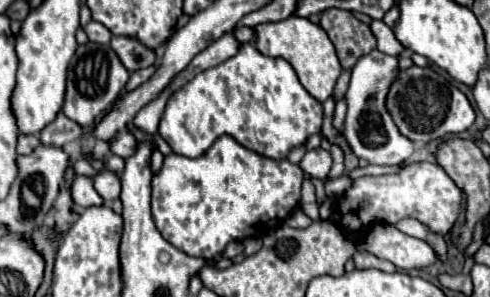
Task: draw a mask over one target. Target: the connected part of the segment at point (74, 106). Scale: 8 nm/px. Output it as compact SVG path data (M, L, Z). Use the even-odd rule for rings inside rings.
M88 41L86 45L78 45L70 67L68 67L68 85L66 85L66 101L64 101L64 115L76 121L82 127L94 123L94 119L114 103L114 99L122 93L130 73L118 61L118 55L110 45L98 45Z

